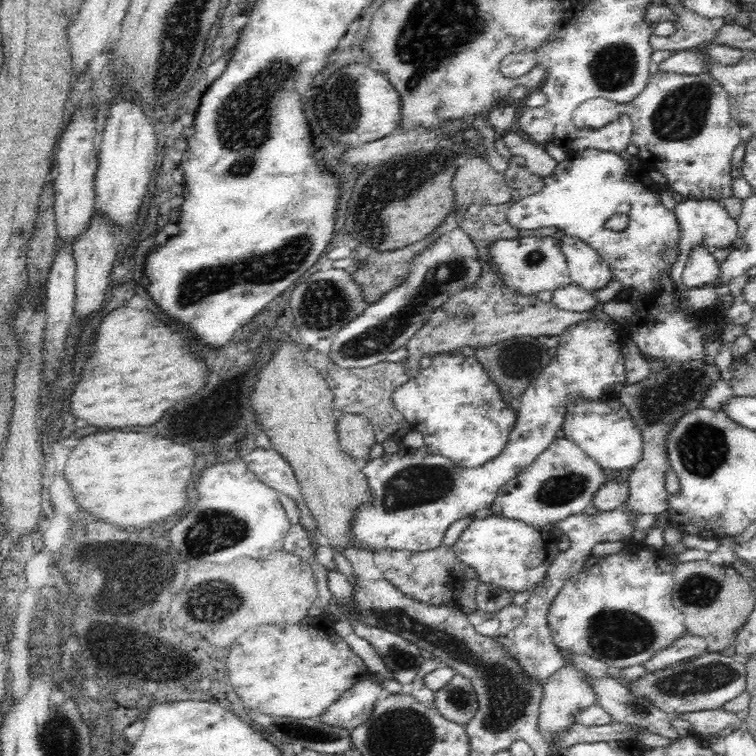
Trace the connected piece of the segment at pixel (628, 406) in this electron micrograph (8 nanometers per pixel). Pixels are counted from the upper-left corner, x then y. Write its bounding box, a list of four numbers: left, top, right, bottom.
[615,357,721,515]

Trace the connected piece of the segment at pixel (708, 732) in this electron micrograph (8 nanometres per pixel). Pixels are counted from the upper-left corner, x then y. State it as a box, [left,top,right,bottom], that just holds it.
[676,710,746,736]

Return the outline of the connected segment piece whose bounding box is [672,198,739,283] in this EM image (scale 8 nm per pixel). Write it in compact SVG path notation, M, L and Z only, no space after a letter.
M684 198L676 204L676 216L681 229L681 242L678 244L680 256L678 262L673 266L673 276L677 282L681 282L681 276L687 261L687 254L693 245L706 243L712 250L716 248L731 249L732 244L737 240L739 225L736 219L732 219L730 214L723 208L722 204L714 200L700 200L696 198Z

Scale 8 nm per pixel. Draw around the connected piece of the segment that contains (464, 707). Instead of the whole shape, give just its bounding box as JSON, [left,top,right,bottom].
[434,673,479,723]

